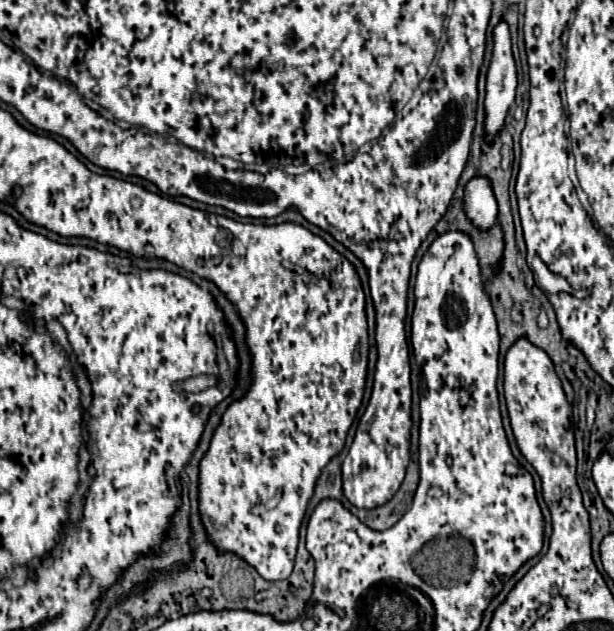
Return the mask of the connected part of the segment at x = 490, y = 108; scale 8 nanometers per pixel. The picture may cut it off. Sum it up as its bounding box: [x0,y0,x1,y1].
[486,22,516,140]

